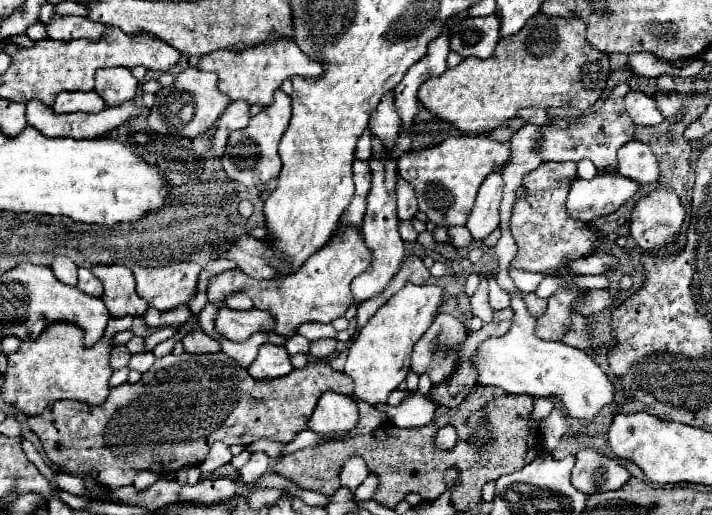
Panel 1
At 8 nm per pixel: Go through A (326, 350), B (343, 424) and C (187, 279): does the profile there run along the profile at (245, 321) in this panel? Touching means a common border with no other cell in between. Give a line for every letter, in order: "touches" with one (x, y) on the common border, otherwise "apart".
A: apart
B: apart
C: apart

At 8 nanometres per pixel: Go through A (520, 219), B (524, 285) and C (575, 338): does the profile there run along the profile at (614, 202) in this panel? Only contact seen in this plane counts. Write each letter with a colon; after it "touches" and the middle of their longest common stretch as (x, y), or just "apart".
A: touches (566, 207)
B: apart
C: apart

